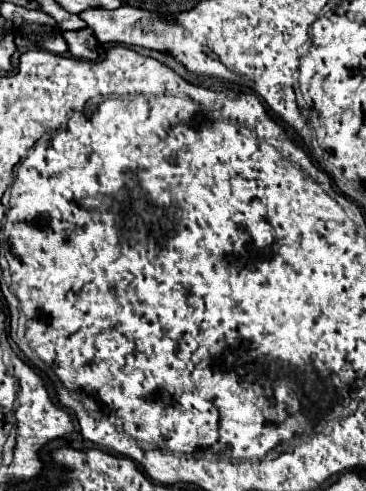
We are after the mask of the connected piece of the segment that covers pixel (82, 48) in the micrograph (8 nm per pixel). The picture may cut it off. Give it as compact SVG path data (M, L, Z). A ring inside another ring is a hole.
M85 27L85 29L77 29L77 31L63 31L61 33L63 39L67 41L67 47L69 47L69 53L77 59L85 59L85 61L95 61L99 57L97 49L99 49L99 43L97 39L93 37L91 29Z

